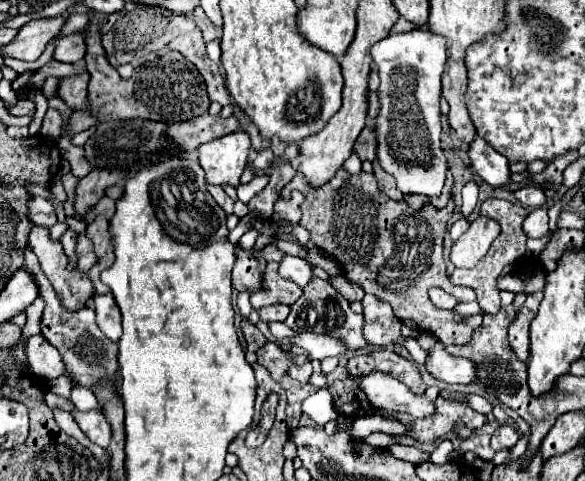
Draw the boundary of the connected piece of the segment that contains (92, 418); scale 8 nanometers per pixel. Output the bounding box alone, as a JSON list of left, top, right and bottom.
[73,410,111,448]

